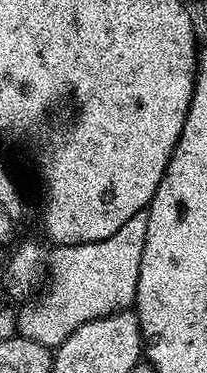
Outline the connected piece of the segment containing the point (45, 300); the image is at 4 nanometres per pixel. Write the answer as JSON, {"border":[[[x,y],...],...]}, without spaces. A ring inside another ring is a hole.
{"border":[[[147,211],[137,212],[105,240],[76,246],[55,246],[45,271],[43,295],[28,301],[19,314],[18,337],[48,348],[58,348],[81,324],[128,309],[135,301],[141,251],[145,248]],[[47,286],[47,287],[46,287]],[[36,301],[36,302],[35,302]]]}

